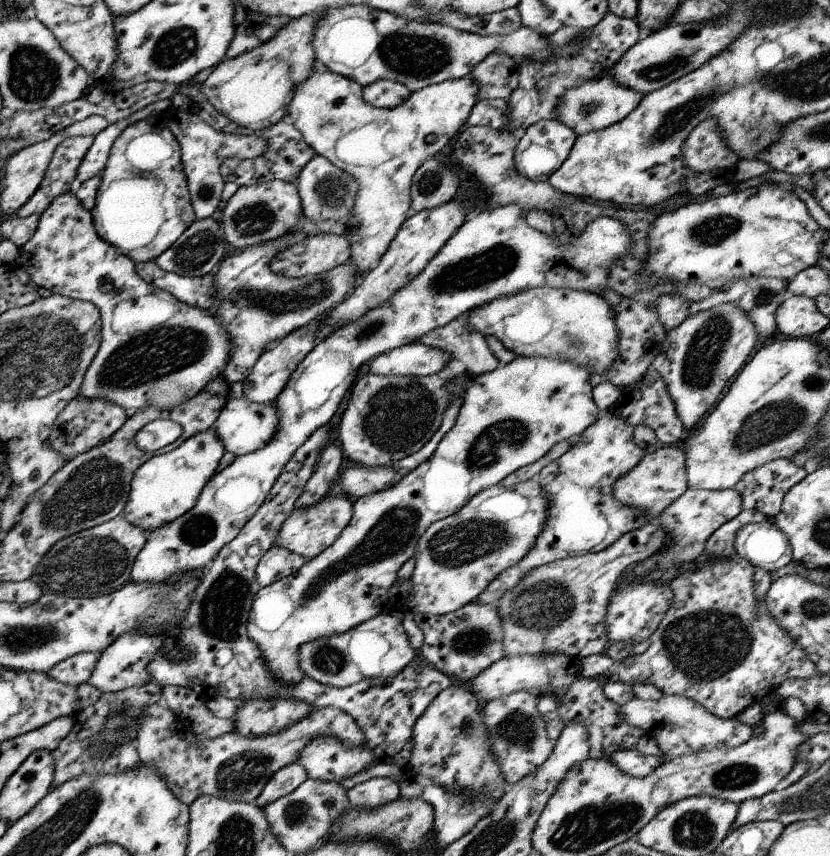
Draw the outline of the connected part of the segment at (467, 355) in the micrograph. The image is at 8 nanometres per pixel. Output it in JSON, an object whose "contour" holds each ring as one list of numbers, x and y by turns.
{"contour":[[471,311,459,313,442,327,432,328,418,338,420,343,440,348,460,360,469,374,480,375,491,372,499,363,491,354,480,332,468,329,468,316]]}

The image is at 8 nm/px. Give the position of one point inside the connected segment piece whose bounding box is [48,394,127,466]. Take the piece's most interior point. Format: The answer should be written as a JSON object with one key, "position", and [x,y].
{"position":[82,425]}

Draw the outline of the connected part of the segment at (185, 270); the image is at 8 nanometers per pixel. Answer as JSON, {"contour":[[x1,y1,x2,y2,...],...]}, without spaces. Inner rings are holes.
{"contour":[[212,217,195,219,165,252,154,261,161,270,169,271,187,278,200,277,211,273,213,266,217,266,229,251,219,222]]}

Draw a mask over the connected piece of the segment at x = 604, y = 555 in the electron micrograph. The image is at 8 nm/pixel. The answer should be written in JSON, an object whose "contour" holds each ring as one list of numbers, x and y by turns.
{"contour":[[649,522,597,553,575,555,531,569,495,603,502,624,504,656,555,653,580,660,603,654,609,643,603,624,608,598,628,568,660,551,665,541,656,522]]}

